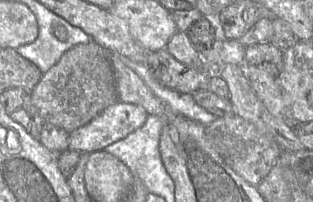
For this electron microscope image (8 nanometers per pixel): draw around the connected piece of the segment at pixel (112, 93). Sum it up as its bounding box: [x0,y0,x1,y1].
[29,42,119,134]

